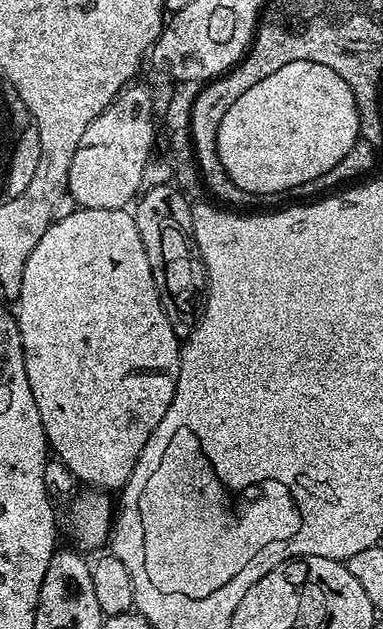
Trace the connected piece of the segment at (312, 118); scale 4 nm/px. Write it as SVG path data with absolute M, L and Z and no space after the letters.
M295 60L283 64L279 72L271 72L259 80L259 84L251 84L243 96L227 108L223 120L219 123L217 147L219 160L223 160L225 177L250 196L257 194L281 194L292 192L299 184L307 184L307 180L315 180L323 176L323 172L331 172L347 152L357 143L361 136L359 128L359 112L355 104L355 96L351 96L351 88L347 88L347 80L339 76L327 64L315 64L311 60Z

